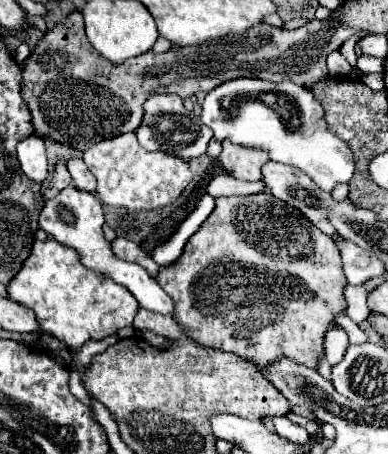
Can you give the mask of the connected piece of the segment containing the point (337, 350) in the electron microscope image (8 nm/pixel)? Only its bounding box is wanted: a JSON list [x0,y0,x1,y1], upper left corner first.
[324,326,348,364]

